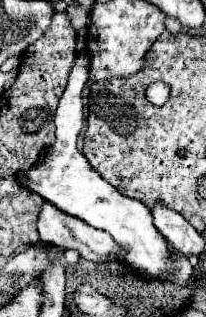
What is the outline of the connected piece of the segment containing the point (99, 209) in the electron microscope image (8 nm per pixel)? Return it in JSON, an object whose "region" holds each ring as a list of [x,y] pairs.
{"region":[[[83,53],[81,57],[75,59],[73,71],[69,75],[69,85],[55,113],[55,127],[57,127],[55,143],[43,151],[41,159],[33,163],[29,171],[21,171],[17,177],[25,189],[41,195],[45,201],[65,211],[67,215],[79,217],[81,221],[111,233],[111,237],[117,243],[129,247],[129,255],[127,255],[129,265],[139,269],[139,273],[145,277],[159,279],[171,257],[171,247],[165,241],[165,237],[157,231],[157,227],[153,225],[151,211],[141,201],[125,197],[111,183],[101,179],[99,173],[93,171],[85,155],[77,149],[77,135],[81,133],[81,127],[83,127],[81,93],[87,83],[87,71],[89,71],[89,55]]]}

